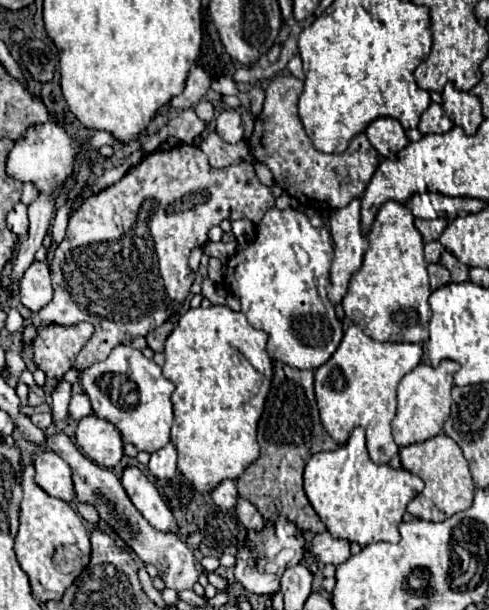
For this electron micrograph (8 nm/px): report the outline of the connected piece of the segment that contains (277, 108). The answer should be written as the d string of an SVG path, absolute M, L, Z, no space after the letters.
M292 74L276 76L268 84L264 108L260 116L256 116L252 136L248 138L250 154L256 162L268 166L274 182L302 206L314 210L336 210L346 206L352 198L362 196L378 168L378 152L362 132L350 140L342 154L318 152L306 136L298 116L298 98L302 88L304 80Z

